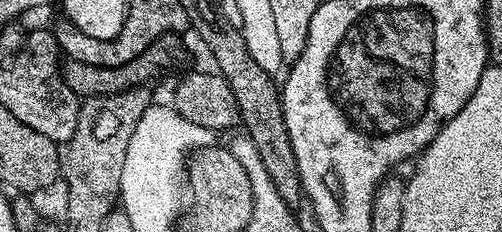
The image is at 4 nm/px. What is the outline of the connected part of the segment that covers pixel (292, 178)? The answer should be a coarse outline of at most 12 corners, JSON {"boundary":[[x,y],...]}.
{"boundary":[[204,25],[239,124],[289,207],[302,197],[273,74],[239,28]]}

